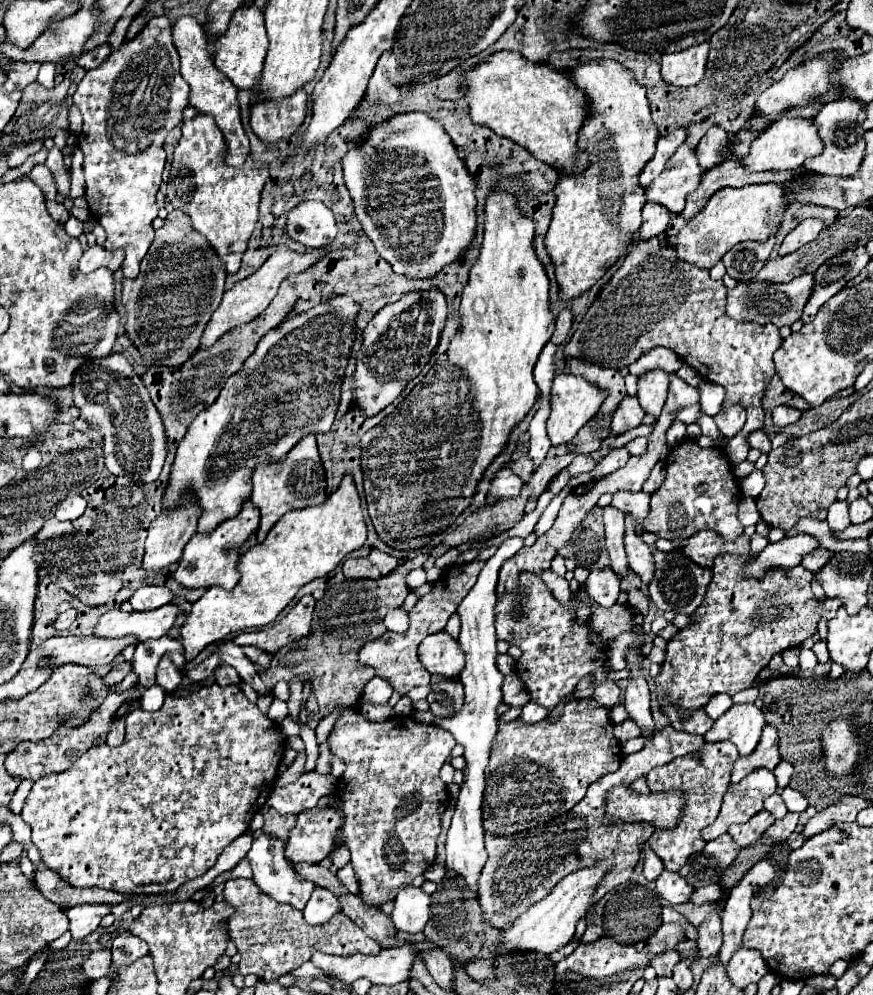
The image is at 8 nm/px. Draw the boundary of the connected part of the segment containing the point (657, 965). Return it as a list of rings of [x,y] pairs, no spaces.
[[[667,950],[665,954],[655,956],[655,958],[651,960],[651,966],[657,970],[659,976],[671,976],[671,974],[673,974],[673,968],[675,968],[675,964],[677,964],[679,960],[681,960],[681,958],[679,958],[679,954],[677,954],[675,950]]]

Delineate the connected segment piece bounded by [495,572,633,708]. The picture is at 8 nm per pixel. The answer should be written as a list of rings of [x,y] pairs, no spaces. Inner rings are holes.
[[[521,574],[519,592],[503,594],[497,600],[497,638],[507,640],[509,644],[517,644],[523,650],[523,656],[517,660],[517,674],[523,678],[525,688],[531,694],[531,702],[541,704],[545,708],[555,708],[567,694],[571,694],[577,682],[585,674],[593,674],[595,694],[593,698],[611,708],[619,702],[619,688],[615,682],[607,682],[609,658],[607,648],[621,632],[629,632],[633,628],[633,612],[627,604],[615,604],[609,610],[591,602],[593,618],[587,626],[577,622],[577,600],[571,600],[573,612],[569,612],[561,602],[553,598],[549,588],[535,574]],[[517,610],[521,610],[521,620],[517,620]],[[599,634],[599,642],[593,644],[589,638]]]

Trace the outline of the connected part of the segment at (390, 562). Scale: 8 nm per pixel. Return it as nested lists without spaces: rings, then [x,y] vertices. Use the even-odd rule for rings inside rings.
[[[373,550],[371,554],[369,554],[369,560],[381,570],[381,574],[385,576],[385,574],[391,574],[395,568],[397,568],[397,558],[393,558],[393,556],[389,556],[389,554],[383,554],[383,552],[379,552],[379,550]]]

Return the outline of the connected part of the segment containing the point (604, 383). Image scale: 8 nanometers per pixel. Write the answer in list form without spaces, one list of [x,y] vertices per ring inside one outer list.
[[[571,358],[571,360],[569,360],[569,372],[571,372],[571,374],[577,374],[577,376],[583,376],[583,378],[587,378],[589,382],[593,382],[593,384],[597,384],[597,386],[601,386],[601,388],[605,388],[605,390],[609,392],[609,396],[607,396],[607,400],[603,402],[603,406],[601,406],[601,410],[599,410],[597,416],[611,414],[611,412],[619,406],[621,398],[627,396],[623,376],[621,376],[619,370],[615,370],[615,368],[601,368],[601,366],[597,366],[597,364],[589,364],[589,362],[585,362],[585,360],[575,360],[575,358]]]

